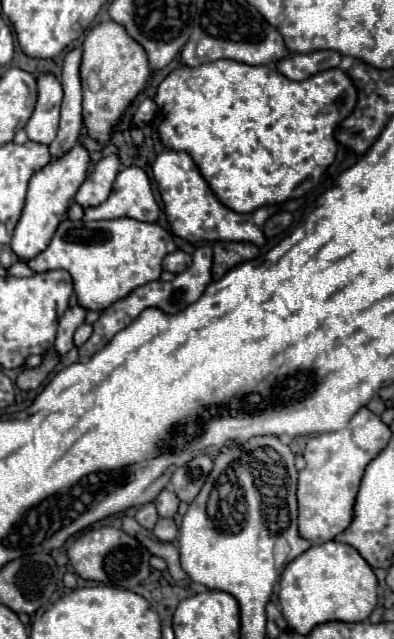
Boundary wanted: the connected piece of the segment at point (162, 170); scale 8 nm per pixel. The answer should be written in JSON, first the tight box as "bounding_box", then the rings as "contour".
{"bounding_box":[154,151,272,245],"contour":[[[162,151],[154,165],[154,179],[160,189],[160,197],[164,201],[164,211],[166,219],[170,223],[170,229],[174,235],[190,241],[190,243],[200,243],[200,241],[248,241],[254,245],[264,245],[264,233],[262,225],[270,217],[272,207],[262,207],[252,213],[240,215],[228,207],[224,207],[216,195],[212,193],[210,185],[202,177],[200,169],[196,167],[194,159],[186,151]]]}

